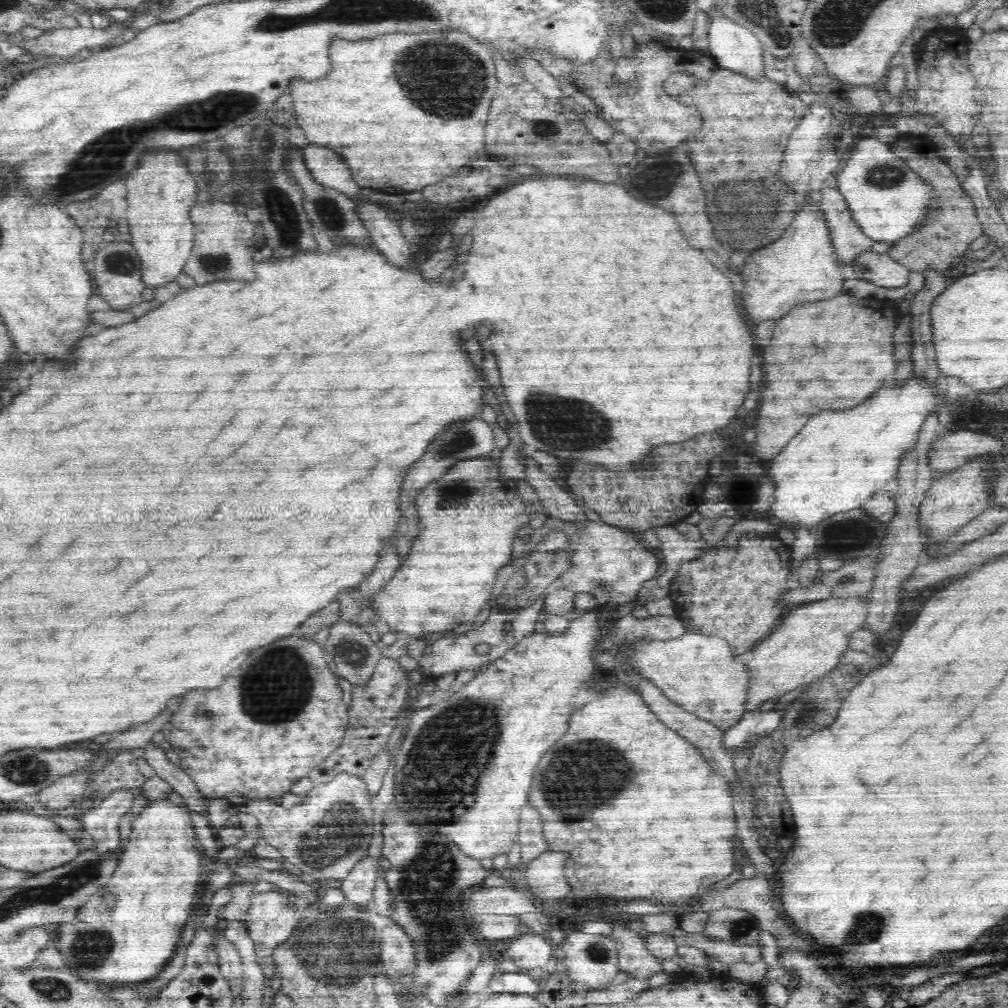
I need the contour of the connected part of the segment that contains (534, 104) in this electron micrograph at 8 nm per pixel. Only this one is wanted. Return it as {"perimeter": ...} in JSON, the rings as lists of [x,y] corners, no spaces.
{"perimeter":[[[518,82],[506,85],[502,92],[490,98],[492,104],[488,106],[486,122],[483,126],[482,152],[501,164],[527,164],[539,168],[539,172],[552,174],[586,174],[592,178],[602,178],[602,182],[616,182],[618,180],[619,164],[613,161],[607,149],[607,143],[598,141],[584,125],[579,116],[572,112],[569,102],[552,101],[540,94],[530,82]]]}

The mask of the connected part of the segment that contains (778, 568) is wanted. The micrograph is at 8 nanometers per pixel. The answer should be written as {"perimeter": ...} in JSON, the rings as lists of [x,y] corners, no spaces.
{"perimeter":[[[744,534],[734,549],[717,546],[703,555],[682,560],[674,572],[668,596],[674,601],[675,614],[685,630],[722,638],[735,657],[770,633],[784,614],[776,607],[776,600],[786,590],[791,570],[791,559],[786,562],[782,544],[779,537]]]}

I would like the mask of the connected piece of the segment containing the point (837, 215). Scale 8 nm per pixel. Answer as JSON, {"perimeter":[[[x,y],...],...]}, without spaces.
{"perimeter":[[[823,185],[818,194],[817,206],[838,260],[851,258],[859,251],[871,248],[874,240],[866,236],[854,222],[840,190]]]}

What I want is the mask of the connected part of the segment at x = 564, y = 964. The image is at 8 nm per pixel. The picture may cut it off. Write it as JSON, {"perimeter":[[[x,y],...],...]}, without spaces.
{"perimeter":[[[574,931],[566,935],[562,943],[556,949],[560,957],[560,968],[566,972],[566,976],[573,982],[586,982],[592,988],[604,989],[608,982],[618,974],[618,949],[610,936],[582,933]]]}

